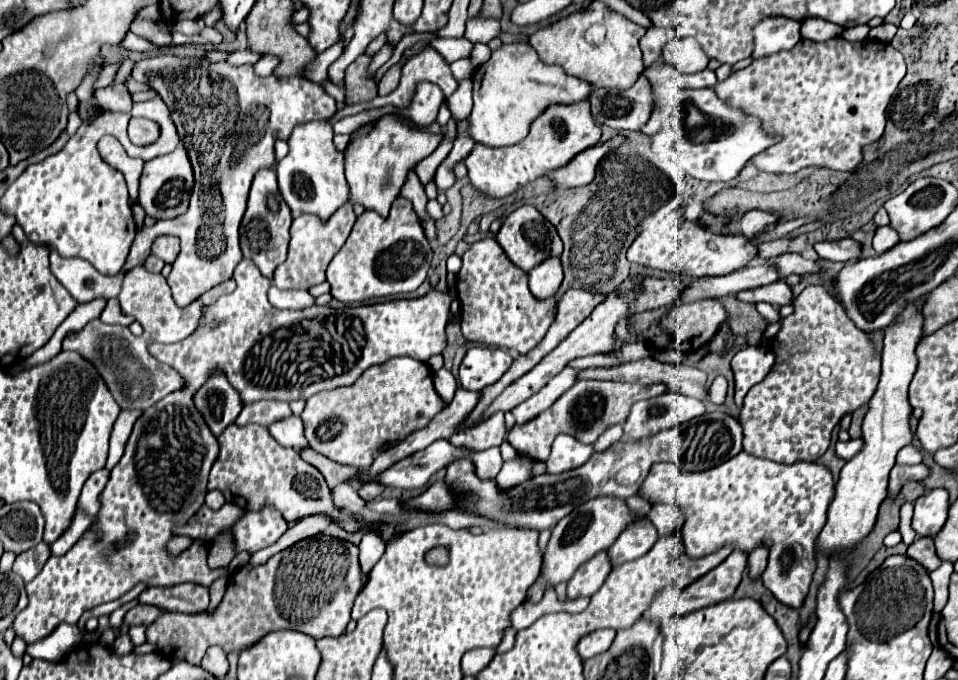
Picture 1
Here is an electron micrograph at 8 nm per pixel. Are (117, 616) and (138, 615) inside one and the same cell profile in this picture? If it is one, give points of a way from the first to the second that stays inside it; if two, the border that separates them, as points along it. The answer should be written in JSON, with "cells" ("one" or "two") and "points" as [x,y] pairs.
{"cells":"two","points":[[123,625],[125,613],[127,613],[129,609],[133,609],[133,607],[136,607],[140,604]]}

